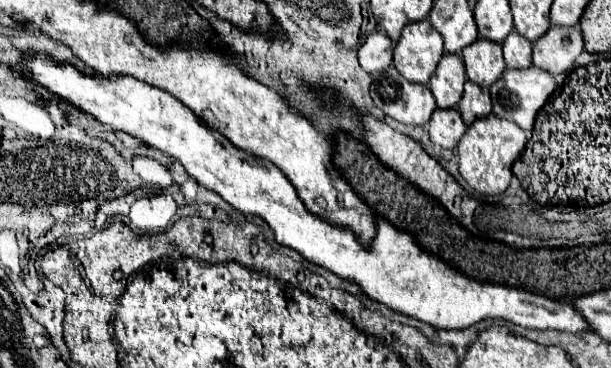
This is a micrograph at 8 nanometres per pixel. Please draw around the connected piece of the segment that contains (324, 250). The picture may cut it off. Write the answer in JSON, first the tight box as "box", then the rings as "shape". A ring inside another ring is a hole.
{"box":[26,53,588,333],"shape":[[[34,53],[32,57],[28,57],[26,67],[30,73],[28,79],[34,79],[36,83],[44,85],[48,91],[70,101],[76,109],[92,115],[102,125],[106,125],[114,131],[124,131],[124,133],[144,141],[152,149],[158,149],[158,151],[172,155],[176,161],[180,161],[180,165],[186,169],[186,173],[190,177],[194,177],[202,187],[218,193],[236,211],[240,211],[242,215],[262,217],[268,223],[268,227],[272,229],[272,233],[280,245],[296,249],[310,263],[332,271],[334,275],[338,275],[340,279],[344,279],[352,285],[358,285],[360,291],[368,299],[378,301],[392,311],[398,311],[402,315],[424,321],[424,323],[432,325],[434,329],[464,329],[464,327],[470,327],[470,325],[484,321],[484,319],[506,319],[510,323],[516,323],[516,325],[528,327],[528,329],[558,329],[558,331],[570,331],[570,333],[578,333],[578,331],[588,329],[584,325],[584,321],[580,321],[580,317],[576,317],[576,313],[572,313],[572,309],[568,309],[568,305],[560,305],[560,301],[540,297],[540,295],[528,293],[528,291],[508,289],[504,285],[478,283],[474,279],[464,277],[462,273],[450,269],[446,263],[442,263],[434,255],[424,253],[412,241],[412,237],[408,237],[408,233],[398,231],[396,227],[392,227],[388,221],[384,221],[380,217],[376,217],[376,237],[370,241],[370,245],[362,245],[352,229],[340,227],[340,225],[330,225],[322,217],[316,217],[314,213],[310,213],[306,209],[304,201],[298,197],[290,179],[274,163],[260,159],[260,157],[254,157],[250,153],[244,153],[242,149],[236,149],[222,133],[208,127],[204,121],[200,121],[200,117],[196,117],[188,107],[184,107],[176,97],[172,97],[166,91],[160,91],[158,87],[142,83],[134,77],[86,77],[86,75],[78,73],[72,65],[58,65],[42,53]]]}

